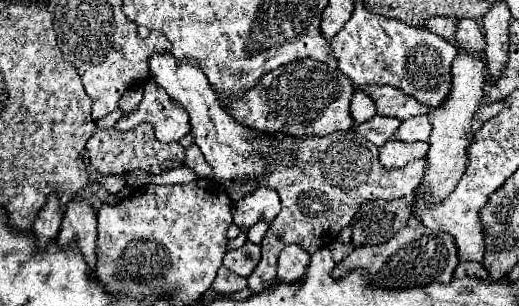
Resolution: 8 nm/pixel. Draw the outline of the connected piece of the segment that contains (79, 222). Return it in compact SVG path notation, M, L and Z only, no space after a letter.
M80 195L66 205L66 213L58 233L58 245L64 247L68 241L76 239L86 263L94 269L96 263L96 211Z

